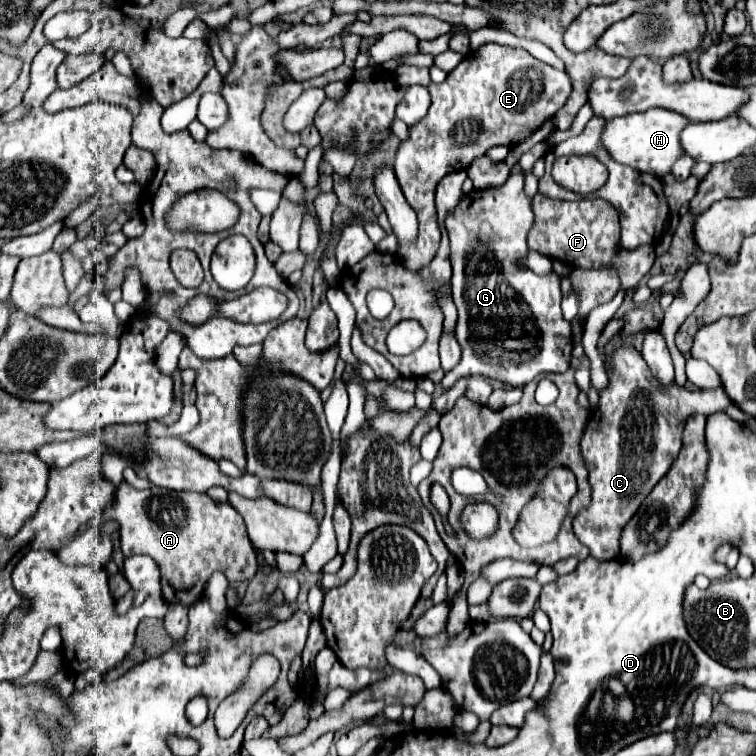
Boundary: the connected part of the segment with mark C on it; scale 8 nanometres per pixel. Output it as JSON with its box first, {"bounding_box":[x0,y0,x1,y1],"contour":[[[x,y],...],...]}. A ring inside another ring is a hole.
{"bounding_box":[572,346,732,560],"contour":[[[630,346],[616,350],[610,360],[614,366],[614,372],[608,376],[610,384],[600,392],[600,406],[592,412],[580,442],[592,488],[592,502],[588,508],[580,510],[572,522],[576,538],[596,560],[612,560],[618,556],[618,540],[624,526],[658,480],[670,470],[674,456],[678,456],[678,448],[682,446],[682,420],[696,412],[724,412],[732,404],[724,388],[696,392],[676,384],[658,388],[646,362]],[[638,452],[640,468],[634,468]]]}

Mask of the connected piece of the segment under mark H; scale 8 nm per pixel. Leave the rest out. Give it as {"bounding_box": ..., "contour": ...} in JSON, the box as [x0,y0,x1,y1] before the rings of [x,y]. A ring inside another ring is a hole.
{"bounding_box":[602,108,690,176],"contour":[[[650,108],[646,112],[620,116],[606,120],[606,128],[602,134],[602,142],[606,144],[608,152],[618,160],[620,164],[626,164],[634,170],[648,172],[652,176],[666,176],[674,162],[684,156],[682,144],[680,144],[680,132],[690,124],[690,120],[674,110],[668,108]]]}

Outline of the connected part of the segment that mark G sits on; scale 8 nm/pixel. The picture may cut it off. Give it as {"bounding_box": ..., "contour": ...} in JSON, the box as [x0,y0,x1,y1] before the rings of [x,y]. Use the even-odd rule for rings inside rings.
{"bounding_box":[440,174,572,388],"contour":[[[510,174],[506,184],[488,190],[474,190],[464,194],[458,206],[446,214],[446,230],[450,238],[450,262],[452,262],[452,298],[458,308],[456,340],[462,348],[462,358],[454,370],[450,370],[440,388],[450,388],[458,378],[464,376],[488,376],[502,380],[512,386],[522,386],[534,380],[538,374],[554,372],[562,374],[570,368],[572,352],[572,324],[564,320],[560,310],[562,290],[558,276],[536,276],[530,268],[522,266],[528,254],[528,232],[534,224],[534,212],[530,198],[524,192],[524,176]],[[510,330],[520,330],[520,340],[502,338]],[[496,340],[498,348],[488,348],[488,342]]]}

